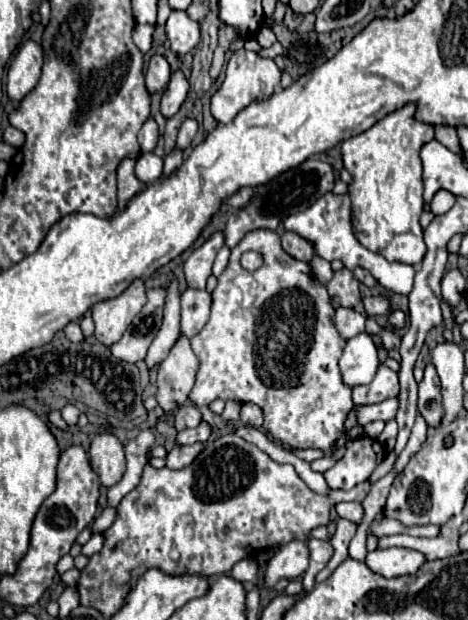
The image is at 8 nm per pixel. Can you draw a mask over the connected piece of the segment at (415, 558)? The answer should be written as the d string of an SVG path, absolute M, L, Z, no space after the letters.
M389 547L389 549L375 549L367 553L365 563L371 571L383 577L401 577L415 573L423 563L423 553L405 547Z

